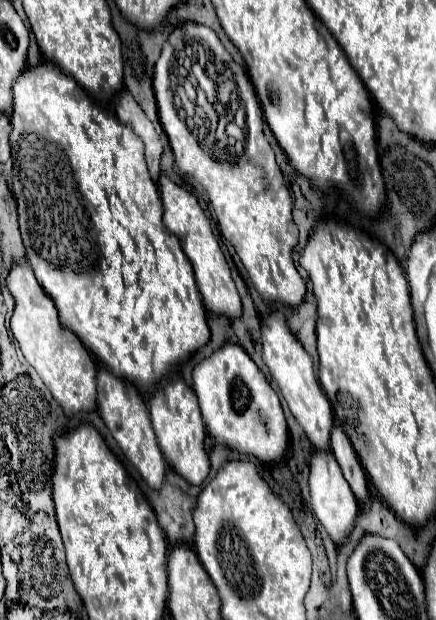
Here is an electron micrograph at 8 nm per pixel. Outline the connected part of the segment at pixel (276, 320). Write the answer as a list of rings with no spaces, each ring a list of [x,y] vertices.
[[[274,312],[266,318],[262,318],[262,358],[268,366],[270,376],[274,378],[276,386],[280,388],[290,412],[294,414],[294,418],[306,432],[312,446],[316,450],[328,452],[330,450],[330,430],[334,426],[332,406],[318,384],[314,366],[312,366],[312,358],[306,354],[302,344],[296,340],[296,336],[286,326],[282,312]]]

